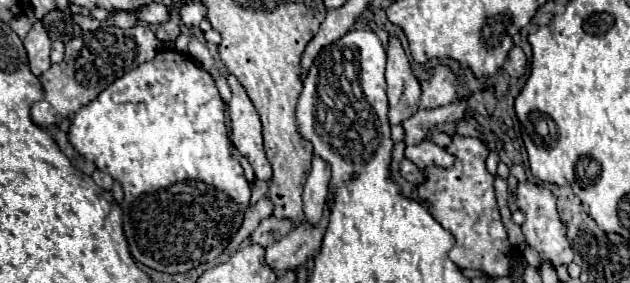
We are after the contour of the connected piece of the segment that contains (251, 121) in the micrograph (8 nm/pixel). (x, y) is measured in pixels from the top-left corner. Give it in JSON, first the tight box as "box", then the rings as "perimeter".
{"box":[228,74,272,182],"perimeter":[[[232,74],[228,76],[228,84],[232,90],[232,100],[228,102],[228,112],[232,120],[232,144],[250,162],[256,178],[268,182],[272,178],[272,166],[262,148],[260,116],[246,90]]]}

